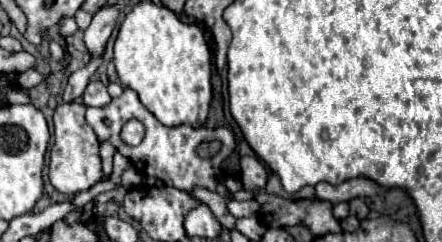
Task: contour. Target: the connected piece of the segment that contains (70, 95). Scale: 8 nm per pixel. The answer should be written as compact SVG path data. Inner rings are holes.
M93 57L87 67L77 69L75 73L71 73L69 83L67 83L67 87L65 87L65 93L63 93L63 101L65 101L65 103L71 103L71 101L75 101L77 97L83 95L87 83L89 83L91 73L93 73L99 65L101 65L101 57Z

